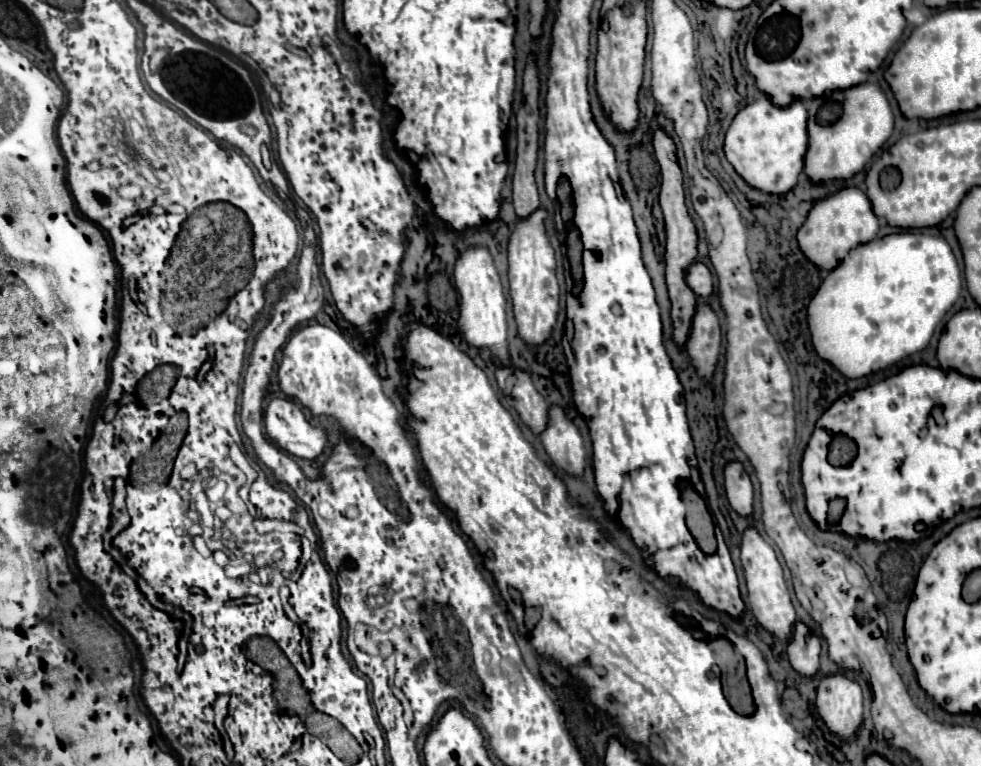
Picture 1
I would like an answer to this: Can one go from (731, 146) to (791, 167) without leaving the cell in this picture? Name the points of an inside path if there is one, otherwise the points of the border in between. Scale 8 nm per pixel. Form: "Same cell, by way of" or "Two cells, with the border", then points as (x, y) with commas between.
Same cell, by way of (748, 149), (768, 150)

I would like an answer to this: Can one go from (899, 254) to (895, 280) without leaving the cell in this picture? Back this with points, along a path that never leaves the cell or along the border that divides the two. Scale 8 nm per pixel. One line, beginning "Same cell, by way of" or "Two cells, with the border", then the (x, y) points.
Same cell, by way of (901, 267)

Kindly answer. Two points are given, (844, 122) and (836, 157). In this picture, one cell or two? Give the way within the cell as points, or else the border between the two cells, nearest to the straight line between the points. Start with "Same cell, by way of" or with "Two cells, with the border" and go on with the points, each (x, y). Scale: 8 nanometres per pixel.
Same cell, by way of (845, 141)

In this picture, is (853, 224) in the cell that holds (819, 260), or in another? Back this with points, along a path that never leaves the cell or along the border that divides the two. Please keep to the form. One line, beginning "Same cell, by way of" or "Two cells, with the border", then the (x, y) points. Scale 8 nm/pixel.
Same cell, by way of (841, 220)

